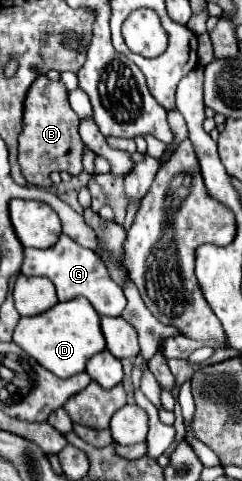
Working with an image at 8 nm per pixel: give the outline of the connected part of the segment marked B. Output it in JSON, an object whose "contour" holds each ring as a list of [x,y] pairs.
{"contour":[[[41,75],[31,85],[25,97],[23,133],[19,135],[19,165],[29,185],[49,189],[53,187],[49,179],[53,171],[67,171],[71,175],[79,175],[83,171],[81,159],[85,145],[77,129],[79,129],[79,117],[67,101],[67,89],[63,87],[63,83],[61,81],[51,83],[45,75]]]}

